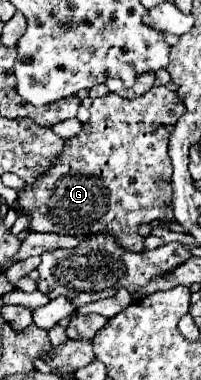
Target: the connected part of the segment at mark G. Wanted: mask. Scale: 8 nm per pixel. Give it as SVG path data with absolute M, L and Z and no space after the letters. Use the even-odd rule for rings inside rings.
M154 86L152 90L148 90L148 94L142 94L142 96L136 96L132 100L126 100L118 94L106 94L102 98L94 98L92 106L90 106L90 120L84 124L84 130L70 138L66 144L66 152L56 160L54 168L42 176L38 182L34 182L32 186L26 184L26 190L24 192L18 192L18 204L24 208L24 212L28 212L32 216L32 222L30 222L30 230L34 232L56 232L56 234L72 234L72 236L80 236L80 234L98 234L98 232L108 232L116 238L116 242L120 246L124 246L126 250L130 252L142 252L142 246L144 246L144 238L138 234L138 226L144 224L144 222L150 222L150 220L162 220L162 222L176 222L174 218L174 206L172 206L172 166L170 166L170 156L168 156L168 138L170 138L170 132L178 120L178 116L184 112L184 108L180 106L180 102L176 100L176 94L172 90L168 90L166 86Z

